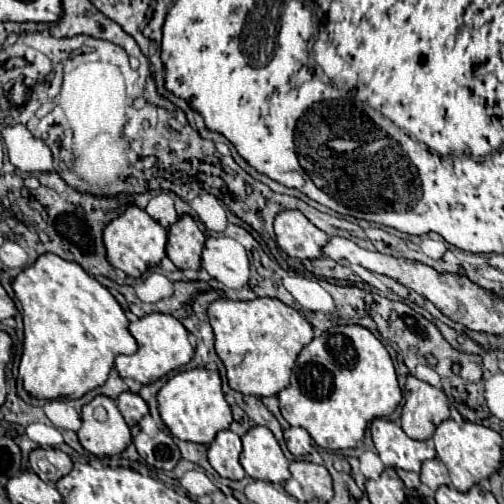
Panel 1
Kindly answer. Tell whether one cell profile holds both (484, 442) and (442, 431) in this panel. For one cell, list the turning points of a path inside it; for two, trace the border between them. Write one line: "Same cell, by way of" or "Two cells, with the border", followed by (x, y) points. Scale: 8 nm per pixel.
Same cell, by way of (446, 434)

